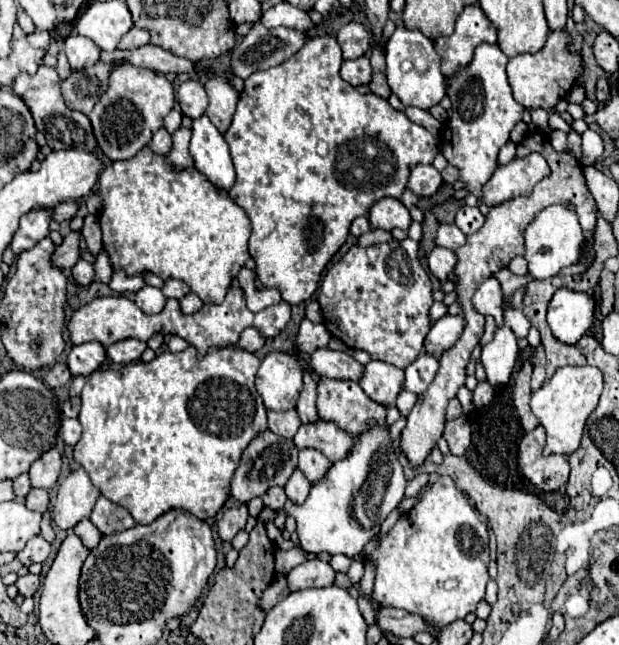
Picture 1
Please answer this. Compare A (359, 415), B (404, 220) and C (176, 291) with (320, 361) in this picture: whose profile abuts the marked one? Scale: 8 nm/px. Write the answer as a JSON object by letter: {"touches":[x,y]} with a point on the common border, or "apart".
{"A":{"touches":[339,378]},"B":"apart","C":"apart"}

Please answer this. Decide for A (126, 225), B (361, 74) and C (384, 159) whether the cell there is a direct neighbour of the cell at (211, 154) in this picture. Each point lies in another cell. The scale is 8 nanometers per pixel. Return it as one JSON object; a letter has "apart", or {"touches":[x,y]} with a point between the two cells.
{"A":{"touches":[208,179]},"B":"apart","C":{"touches":[231,160]}}

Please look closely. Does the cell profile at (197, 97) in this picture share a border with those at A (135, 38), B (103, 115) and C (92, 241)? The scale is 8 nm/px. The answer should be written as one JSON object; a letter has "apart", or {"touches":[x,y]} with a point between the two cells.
{"A":"apart","B":{"touches":[175,95]},"C":"apart"}

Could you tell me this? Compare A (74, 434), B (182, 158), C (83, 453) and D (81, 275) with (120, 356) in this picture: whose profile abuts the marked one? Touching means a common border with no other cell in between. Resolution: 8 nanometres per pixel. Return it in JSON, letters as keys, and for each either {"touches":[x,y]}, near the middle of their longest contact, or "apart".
{"A":"apart","B":"apart","C":{"touches":[125,363]},"D":"apart"}

